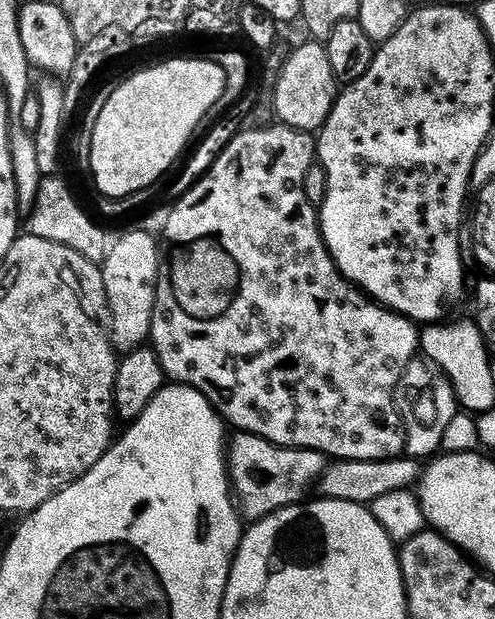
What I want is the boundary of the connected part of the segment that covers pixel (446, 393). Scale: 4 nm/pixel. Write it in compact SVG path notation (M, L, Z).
M414 357L401 371L395 401L405 426L405 454L418 460L436 455L441 450L443 431L451 418L459 413L457 397L445 375L424 357Z

